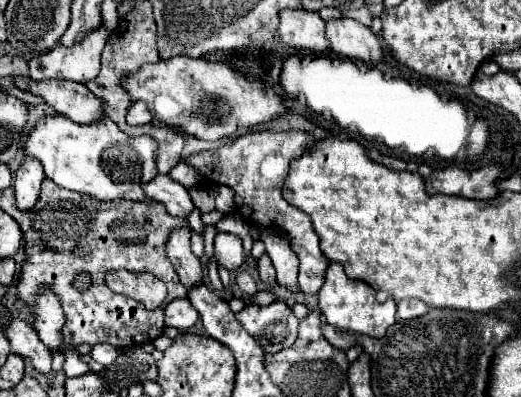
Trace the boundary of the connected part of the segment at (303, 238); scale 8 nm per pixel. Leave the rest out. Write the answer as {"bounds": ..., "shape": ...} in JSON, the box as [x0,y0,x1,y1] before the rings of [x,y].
{"bounds":[187,130,329,296],"shape":[[[263,130],[263,132],[245,134],[245,136],[237,138],[235,142],[225,144],[217,150],[199,152],[199,154],[193,154],[187,158],[187,164],[195,166],[201,172],[203,184],[207,184],[207,178],[209,178],[213,184],[229,184],[235,190],[235,206],[247,224],[279,226],[285,232],[289,232],[291,246],[299,258],[299,276],[297,276],[299,290],[305,296],[319,292],[319,288],[323,284],[325,268],[329,262],[321,254],[319,238],[311,226],[311,218],[303,210],[289,206],[289,202],[285,202],[281,190],[283,190],[283,182],[289,172],[289,162],[293,158],[301,156],[303,152],[309,152],[315,142],[317,140],[313,134],[301,132],[301,130],[299,132]]]}

